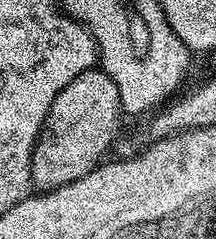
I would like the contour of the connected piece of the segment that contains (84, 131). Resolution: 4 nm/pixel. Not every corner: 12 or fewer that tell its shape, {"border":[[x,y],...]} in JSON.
{"border":[[99,68],[54,100],[32,185],[54,190],[105,161],[120,97]]}

